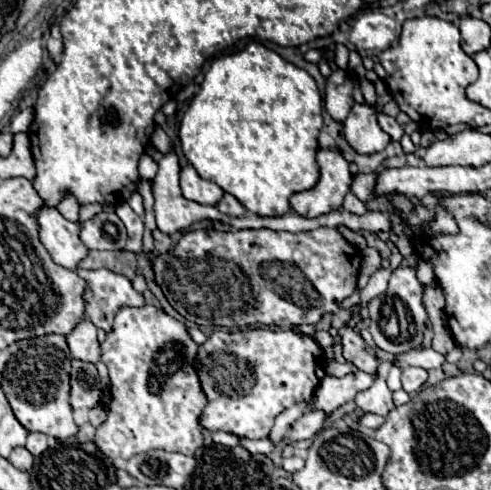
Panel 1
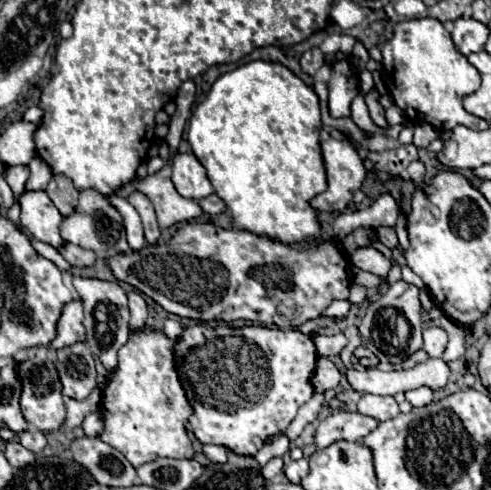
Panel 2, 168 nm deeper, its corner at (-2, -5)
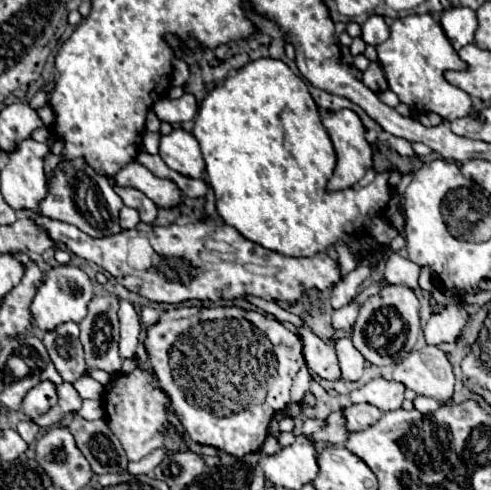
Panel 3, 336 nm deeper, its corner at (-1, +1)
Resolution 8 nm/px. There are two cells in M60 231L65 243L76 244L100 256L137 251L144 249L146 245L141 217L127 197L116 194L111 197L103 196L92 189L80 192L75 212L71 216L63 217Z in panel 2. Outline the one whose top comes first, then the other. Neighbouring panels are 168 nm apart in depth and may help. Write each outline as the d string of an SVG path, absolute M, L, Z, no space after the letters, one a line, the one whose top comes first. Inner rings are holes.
M88 189L80 192L78 206L71 216L63 217L60 226L62 240L73 243L85 250L91 250L97 255L128 253L129 243L126 239L126 230L119 211L112 206L110 197Z
M112 194L110 197L112 206L119 211L123 219L124 228L126 230L126 239L132 251L144 249L146 239L144 235L143 223L137 210L127 200L127 197Z

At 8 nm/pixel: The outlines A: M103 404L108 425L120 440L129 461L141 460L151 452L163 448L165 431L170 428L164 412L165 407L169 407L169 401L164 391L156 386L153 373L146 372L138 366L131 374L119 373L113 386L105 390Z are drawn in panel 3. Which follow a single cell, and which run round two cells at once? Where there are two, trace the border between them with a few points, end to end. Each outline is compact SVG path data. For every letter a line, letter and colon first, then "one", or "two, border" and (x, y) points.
A: one

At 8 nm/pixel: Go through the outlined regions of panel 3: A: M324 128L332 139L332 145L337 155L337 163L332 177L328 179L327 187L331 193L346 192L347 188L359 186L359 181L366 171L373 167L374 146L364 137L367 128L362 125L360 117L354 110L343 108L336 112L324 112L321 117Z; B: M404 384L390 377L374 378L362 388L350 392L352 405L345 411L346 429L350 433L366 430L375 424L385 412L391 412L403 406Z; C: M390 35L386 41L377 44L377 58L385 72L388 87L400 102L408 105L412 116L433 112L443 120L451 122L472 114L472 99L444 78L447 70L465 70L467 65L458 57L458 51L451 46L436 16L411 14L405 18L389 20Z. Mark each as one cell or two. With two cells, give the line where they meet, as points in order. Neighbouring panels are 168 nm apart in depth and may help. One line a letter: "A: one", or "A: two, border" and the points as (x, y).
A: one
B: two, border (352, 404), (360, 402), (371, 403), (383, 412)
C: one

